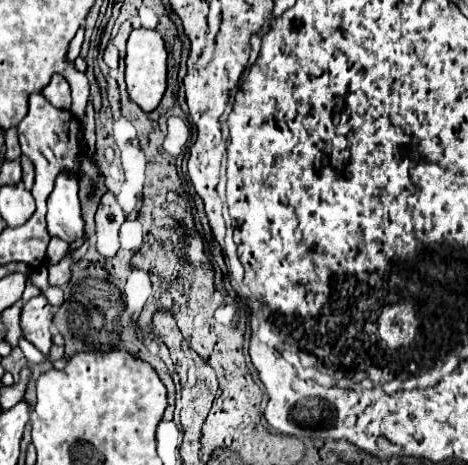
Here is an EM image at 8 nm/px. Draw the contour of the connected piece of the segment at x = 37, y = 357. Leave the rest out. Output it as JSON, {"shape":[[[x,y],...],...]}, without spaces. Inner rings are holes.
{"shape":[[[25,338],[19,340],[19,348],[23,350],[25,358],[27,358],[31,364],[41,364],[41,362],[45,362],[45,354],[41,354],[33,344],[27,344]]]}

